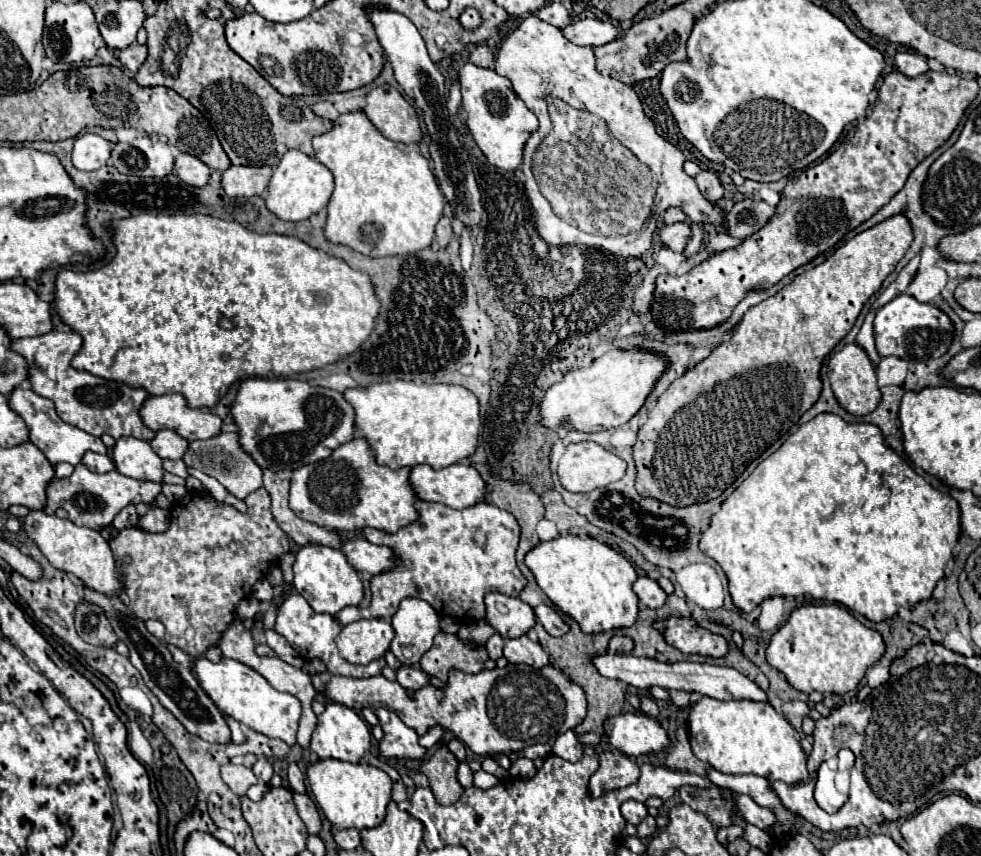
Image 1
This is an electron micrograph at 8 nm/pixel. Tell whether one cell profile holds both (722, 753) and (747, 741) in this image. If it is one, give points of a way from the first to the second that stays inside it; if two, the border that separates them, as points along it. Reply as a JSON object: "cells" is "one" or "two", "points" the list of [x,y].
{"cells":"one","points":[[735,746]]}

